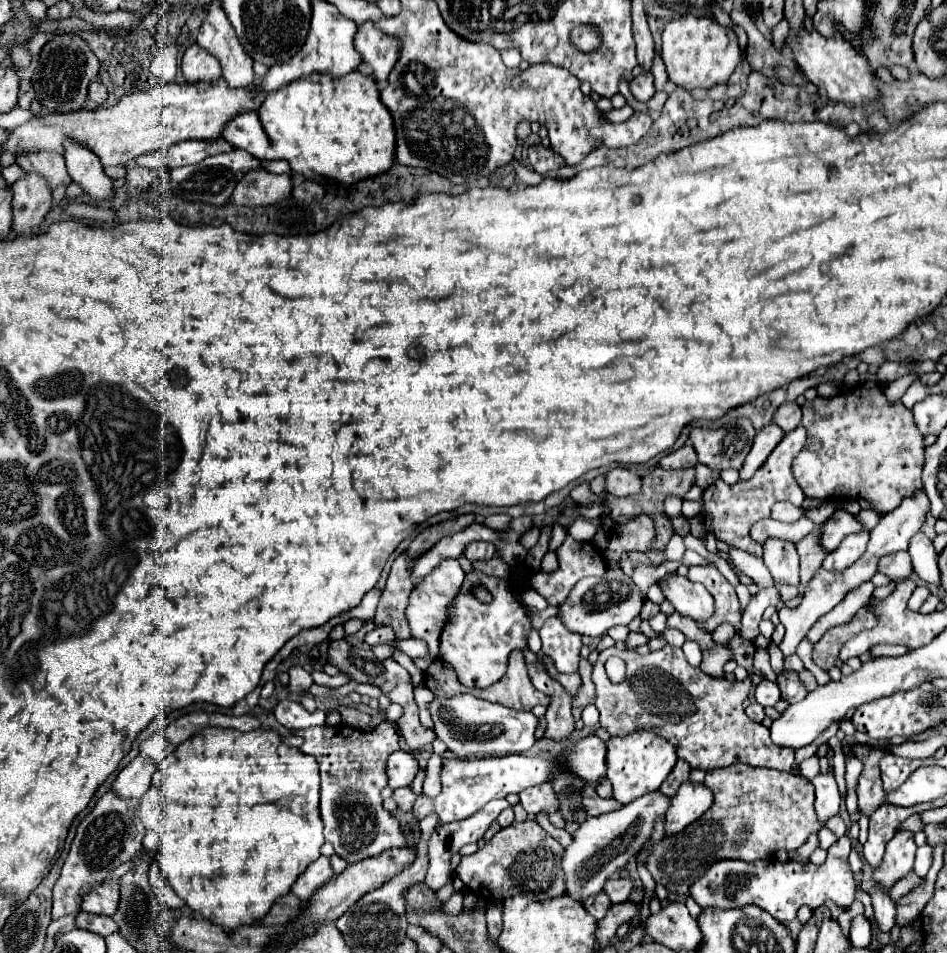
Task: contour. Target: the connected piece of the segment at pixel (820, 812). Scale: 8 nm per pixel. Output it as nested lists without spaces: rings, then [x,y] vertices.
[[[833,772],[829,774],[817,774],[817,778],[811,780],[815,786],[815,814],[819,824],[827,824],[829,818],[839,814],[841,806],[841,794],[837,790],[837,782],[833,778]]]

